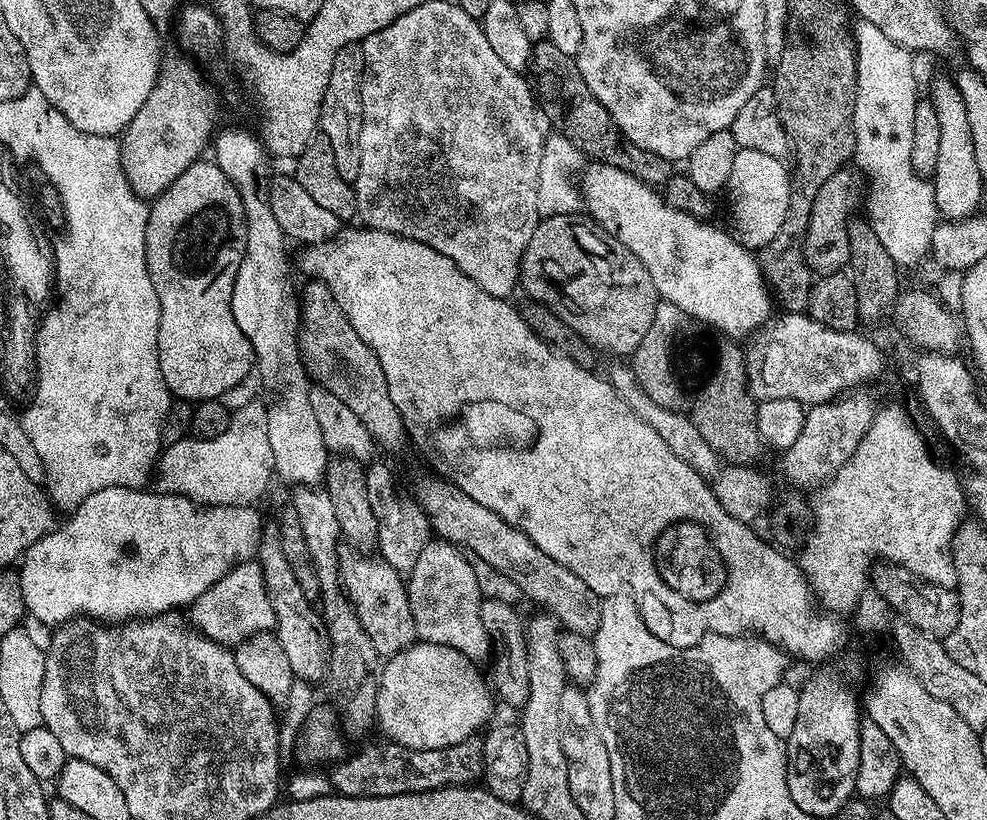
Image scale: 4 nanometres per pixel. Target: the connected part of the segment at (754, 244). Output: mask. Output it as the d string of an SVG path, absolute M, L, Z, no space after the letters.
M739 148L725 188L728 212L737 240L749 250L757 250L779 237L785 218L790 213L790 178L785 163L758 150Z

